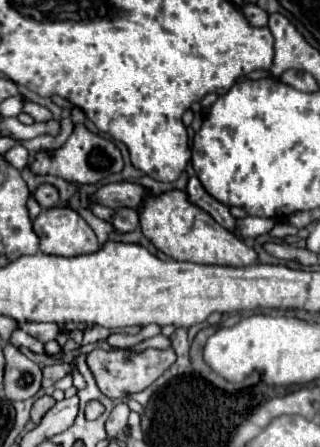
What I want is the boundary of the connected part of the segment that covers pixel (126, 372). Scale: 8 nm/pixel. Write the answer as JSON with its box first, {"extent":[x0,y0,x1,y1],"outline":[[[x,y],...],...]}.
{"extent":[88,350,176,398],"outline":[[[94,350],[88,356],[88,366],[96,378],[96,384],[100,388],[102,394],[106,394],[108,398],[124,398],[128,394],[140,392],[144,388],[148,388],[158,376],[162,376],[176,360],[174,350],[144,350],[140,354],[134,354],[130,350]]]}

